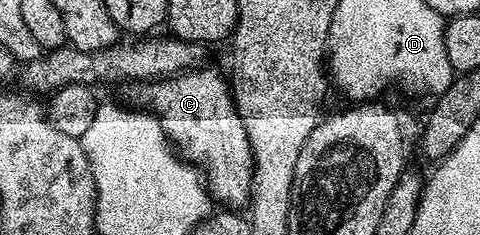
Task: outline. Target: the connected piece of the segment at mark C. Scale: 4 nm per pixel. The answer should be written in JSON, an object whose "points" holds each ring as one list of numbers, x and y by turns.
{"points":[[207,68,190,69,188,73,157,81,128,84,126,104,146,107,159,118,163,134,173,143,178,156,201,167,205,184,212,198,223,204,220,206,243,207,248,204,253,180,251,144,235,109,228,78]]}

